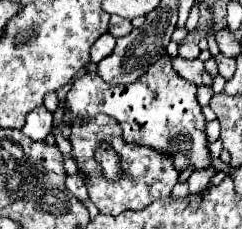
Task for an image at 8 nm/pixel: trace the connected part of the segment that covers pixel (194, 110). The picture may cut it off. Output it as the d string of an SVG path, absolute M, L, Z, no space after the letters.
M163 56L157 60L135 84L129 86L111 86L99 78L97 72L87 72L85 76L77 78L73 82L73 88L67 94L65 106L71 110L73 118L85 118L85 116L95 116L95 114L107 114L115 118L121 128L123 128L123 138L125 142L135 142L141 146L155 148L159 152L165 152L173 158L173 164L177 170L187 170L193 166L195 170L209 166L209 142L205 136L205 118L201 112L201 106L197 102L197 86L183 80L171 66L171 56Z

